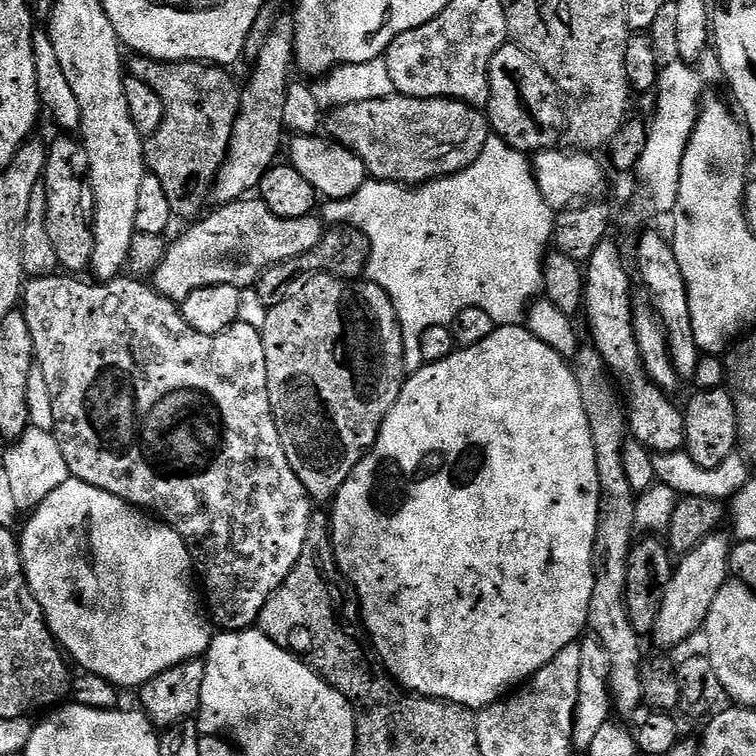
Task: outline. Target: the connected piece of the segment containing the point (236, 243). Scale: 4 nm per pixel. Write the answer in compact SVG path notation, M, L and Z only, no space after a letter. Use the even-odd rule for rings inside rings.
M245 198L213 207L185 228L188 229L176 241L171 241L167 254L154 273L156 291L167 300L177 302L190 298L194 290L210 286L234 286L243 290L255 285L266 269L313 252L318 242L322 242L326 224L316 214L278 218L278 214L274 214L263 200Z

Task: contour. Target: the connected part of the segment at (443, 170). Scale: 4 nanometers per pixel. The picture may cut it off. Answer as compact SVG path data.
M393 94L373 100L340 102L333 108L336 109L327 113L322 125L323 131L337 144L356 152L358 158L362 158L371 179L385 180L391 184L419 186L439 180L441 176L453 176L455 172L461 172L478 159L490 135L487 115L481 109L473 108L461 100Z

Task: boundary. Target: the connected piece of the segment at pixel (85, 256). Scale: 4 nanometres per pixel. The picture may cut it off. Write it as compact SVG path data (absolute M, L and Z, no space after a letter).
M61 135L61 140L56 140L48 148L48 165L44 168L42 183L48 188L48 217L46 218L46 230L50 234L50 242L54 242L54 250L58 250L60 268L72 274L89 267L94 254L94 230L92 224L96 220L96 203L92 193L92 181L88 178L90 170L90 158L84 149L83 143L71 135Z

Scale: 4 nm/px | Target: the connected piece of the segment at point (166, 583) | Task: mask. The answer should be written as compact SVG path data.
M75 478L58 486L30 517L40 539L40 552L48 563L53 590L60 592L62 599L76 604L77 614L84 616L84 636L96 647L95 671L99 675L132 690L135 684L147 685L158 674L203 657L212 647L213 625L210 620L208 625L201 593L196 593L189 541L171 523L145 514L123 496Z

